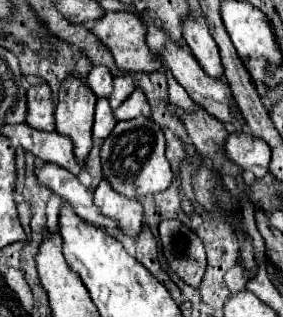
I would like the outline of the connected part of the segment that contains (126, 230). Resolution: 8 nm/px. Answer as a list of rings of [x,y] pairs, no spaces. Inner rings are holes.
[[[102,178],[102,182],[96,186],[94,190],[94,202],[96,206],[100,206],[100,210],[110,216],[116,218],[120,222],[120,232],[116,234],[118,238],[136,238],[140,228],[142,228],[142,204],[138,198],[126,198],[122,194],[118,194],[110,182],[106,178]]]

